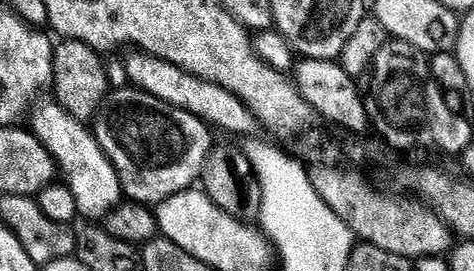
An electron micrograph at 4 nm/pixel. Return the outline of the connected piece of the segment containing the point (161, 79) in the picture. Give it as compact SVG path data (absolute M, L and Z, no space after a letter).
M137 50L131 51L124 64L124 70L139 91L144 91L152 97L160 98L161 101L175 105L177 108L188 110L189 113L200 117L211 127L220 127L232 134L244 134L252 136L259 131L260 123L253 112L238 96L232 94L223 87L208 83L206 80L187 76L172 77L174 69L165 60L155 56L149 56Z

